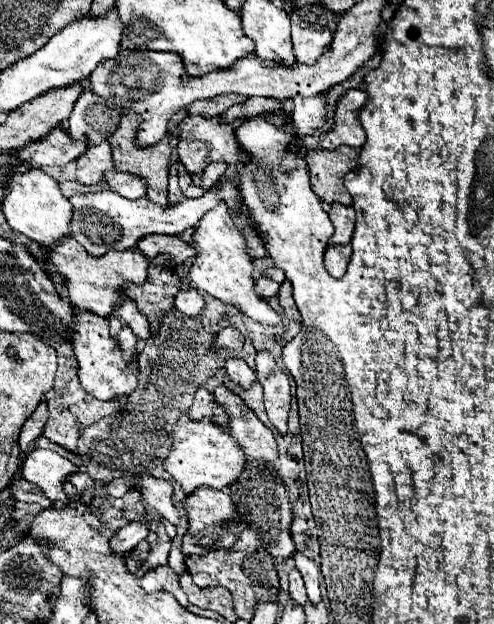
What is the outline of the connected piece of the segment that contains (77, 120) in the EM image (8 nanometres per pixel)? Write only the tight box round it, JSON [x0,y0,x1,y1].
[68,84,120,146]

